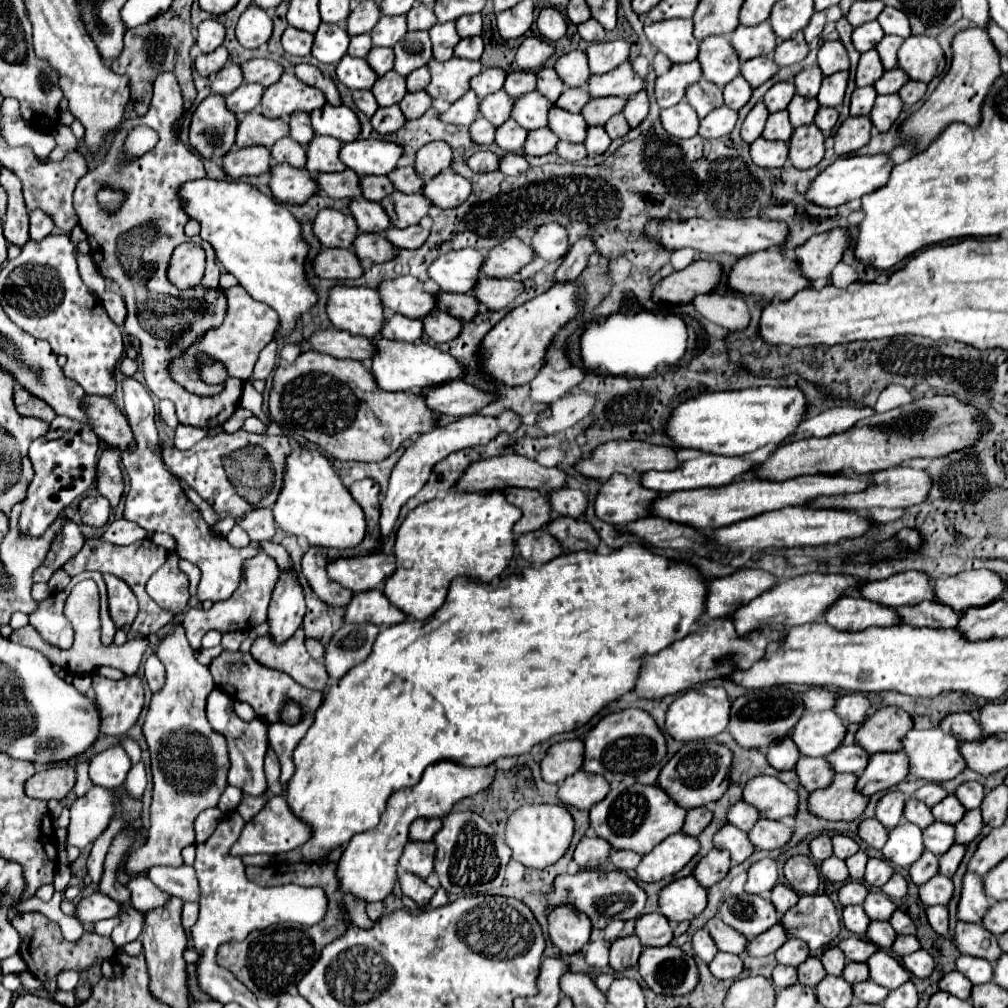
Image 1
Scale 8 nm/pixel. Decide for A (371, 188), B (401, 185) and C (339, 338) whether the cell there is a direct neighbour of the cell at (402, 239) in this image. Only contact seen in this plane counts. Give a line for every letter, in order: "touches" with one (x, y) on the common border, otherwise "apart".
A: apart
B: apart
C: apart

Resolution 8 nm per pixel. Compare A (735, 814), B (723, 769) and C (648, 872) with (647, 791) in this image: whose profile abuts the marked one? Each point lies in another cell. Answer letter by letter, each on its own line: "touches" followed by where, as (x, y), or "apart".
A: apart
B: touches (670, 797)
C: touches (660, 842)

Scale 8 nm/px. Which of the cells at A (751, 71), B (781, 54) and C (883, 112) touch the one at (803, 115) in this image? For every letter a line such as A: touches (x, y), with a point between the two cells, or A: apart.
A: apart
B: apart
C: apart

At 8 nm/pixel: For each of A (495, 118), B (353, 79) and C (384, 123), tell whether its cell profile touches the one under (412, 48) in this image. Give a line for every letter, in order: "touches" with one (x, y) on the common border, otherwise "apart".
A: apart
B: apart
C: apart

